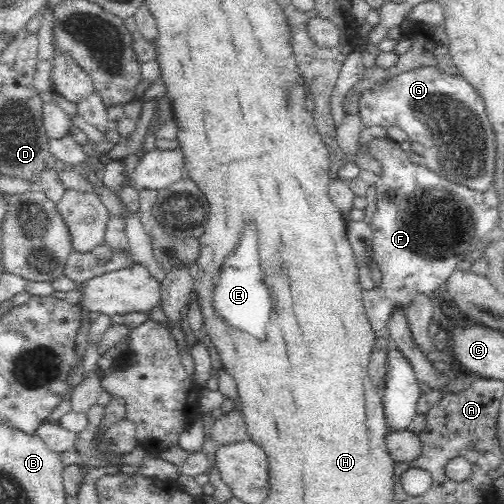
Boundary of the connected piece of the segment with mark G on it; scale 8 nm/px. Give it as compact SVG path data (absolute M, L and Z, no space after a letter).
M421 66L399 73L392 79L376 84L370 92L362 94L358 113L365 128L382 126L387 130L389 127L398 127L408 135L410 142L422 143L426 150L424 164L448 181L480 193L492 186L496 158L495 133L485 112L483 99L461 74L442 72L436 66Z

